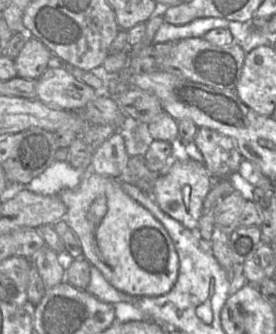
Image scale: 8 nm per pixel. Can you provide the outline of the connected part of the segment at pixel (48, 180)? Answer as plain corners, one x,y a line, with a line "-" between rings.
54,161
23,188
41,195
58,195
64,189
76,189
82,175
83,171
74,168
68,161

